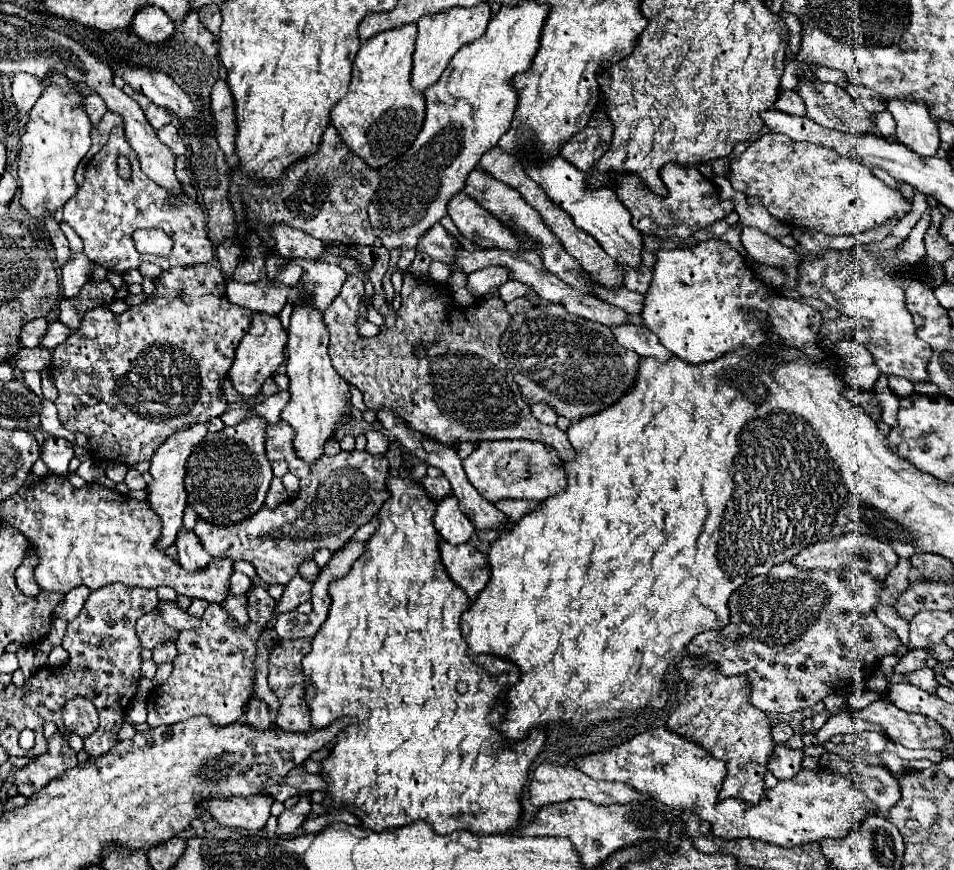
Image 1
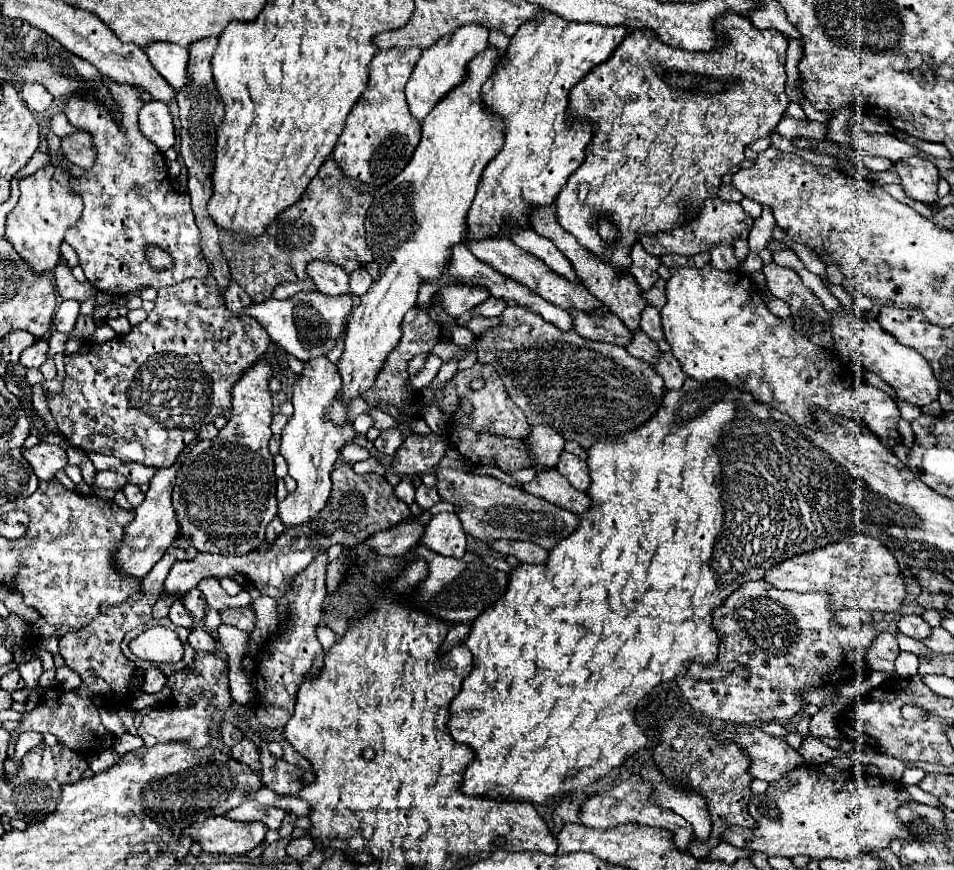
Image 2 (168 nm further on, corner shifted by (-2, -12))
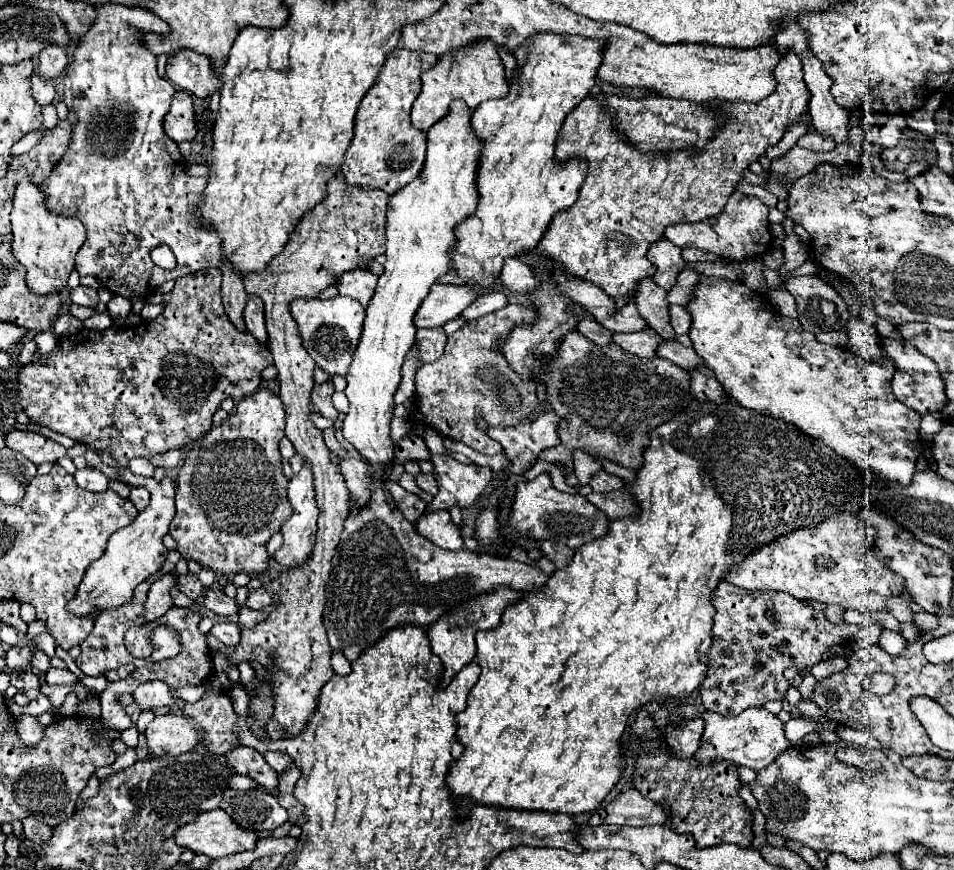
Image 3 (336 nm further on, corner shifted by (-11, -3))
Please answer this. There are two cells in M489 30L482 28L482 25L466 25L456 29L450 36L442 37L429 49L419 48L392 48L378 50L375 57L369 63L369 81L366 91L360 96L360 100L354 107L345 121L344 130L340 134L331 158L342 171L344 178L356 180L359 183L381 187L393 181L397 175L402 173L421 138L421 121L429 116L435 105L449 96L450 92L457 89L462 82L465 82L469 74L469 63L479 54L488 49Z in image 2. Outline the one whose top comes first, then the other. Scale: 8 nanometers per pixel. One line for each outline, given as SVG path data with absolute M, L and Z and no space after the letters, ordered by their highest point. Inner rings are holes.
M466 25L456 29L450 36L442 37L442 40L437 41L437 44L429 49L422 50L421 57L412 70L412 76L405 88L409 111L416 122L425 120L443 97L449 96L450 92L465 82L469 74L470 61L489 47L488 34L489 30L482 28L482 25Z
M392 48L378 50L375 57L372 58L369 63L367 89L360 96L358 103L352 107L350 114L347 115L344 130L342 130L333 153L331 153L331 158L334 158L335 164L342 171L344 178L378 188L389 181L393 181L412 159L414 150L421 138L421 122L416 122L414 117L411 117L405 88L421 54L422 50L419 48Z

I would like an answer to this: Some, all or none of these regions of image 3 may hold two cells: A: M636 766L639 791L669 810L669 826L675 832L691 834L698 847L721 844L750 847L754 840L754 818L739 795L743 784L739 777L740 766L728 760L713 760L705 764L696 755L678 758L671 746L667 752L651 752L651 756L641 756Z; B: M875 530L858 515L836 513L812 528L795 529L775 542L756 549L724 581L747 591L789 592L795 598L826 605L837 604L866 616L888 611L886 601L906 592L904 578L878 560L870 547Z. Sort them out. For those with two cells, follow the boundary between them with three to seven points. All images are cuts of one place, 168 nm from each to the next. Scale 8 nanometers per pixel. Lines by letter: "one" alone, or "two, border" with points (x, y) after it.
A: one
B: one

